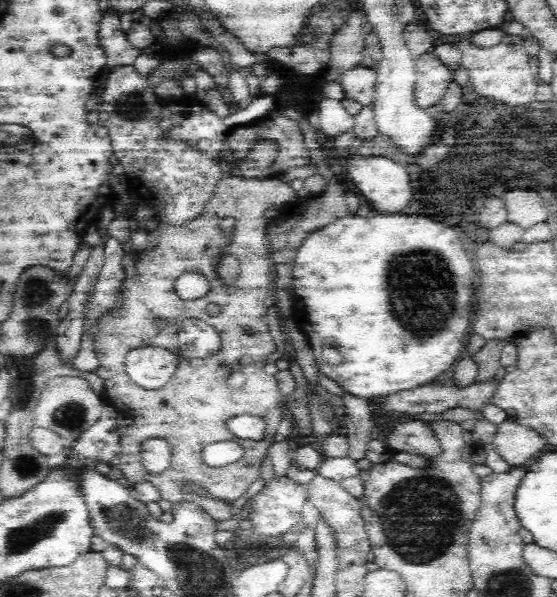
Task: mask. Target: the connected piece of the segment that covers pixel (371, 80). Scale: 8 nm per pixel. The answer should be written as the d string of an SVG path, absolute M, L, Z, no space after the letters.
M359 66L341 74L341 86L347 98L363 104L373 106L377 94L377 72L371 66Z

